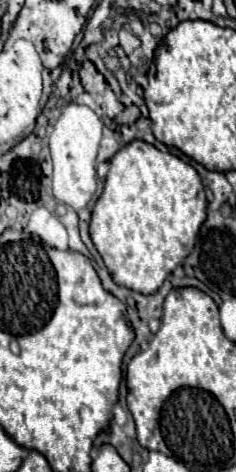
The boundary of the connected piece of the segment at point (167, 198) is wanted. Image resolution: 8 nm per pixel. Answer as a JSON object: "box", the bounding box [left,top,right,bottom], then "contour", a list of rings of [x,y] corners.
{"box":[90,141,206,293],"contour":[[[132,141],[122,147],[110,159],[110,171],[104,181],[104,191],[98,197],[92,219],[90,219],[90,237],[104,259],[106,269],[110,271],[114,283],[134,289],[138,293],[154,293],[158,285],[180,265],[190,249],[194,247],[198,229],[206,219],[206,195],[204,185],[192,165],[182,161],[178,155],[162,153],[146,141]]]}

